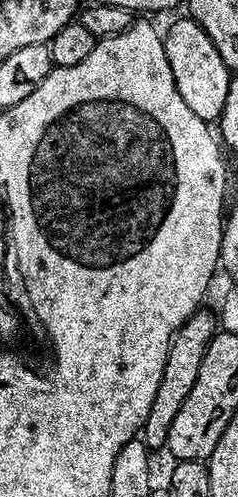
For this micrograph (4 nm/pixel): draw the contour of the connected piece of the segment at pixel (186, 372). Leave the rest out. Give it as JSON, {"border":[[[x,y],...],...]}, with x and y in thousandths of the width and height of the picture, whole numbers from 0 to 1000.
{"border":[[[836,620],[773,654],[731,670],[731,684],[706,700],[706,724],[689,732],[689,757],[672,757],[672,781],[655,781],[655,797],[639,797],[639,821],[622,821],[622,845],[605,845],[588,867],[592,887],[609,889],[618,905],[672,907],[693,899],[706,885],[706,861],[723,861],[723,845],[739,845],[739,829],[790,805],[790,789],[807,789],[807,773],[824,773],[824,757],[840,751],[840,730],[857,724],[857,708],[874,708],[874,692],[920,670],[924,650],[895,630],[866,620]]]}

